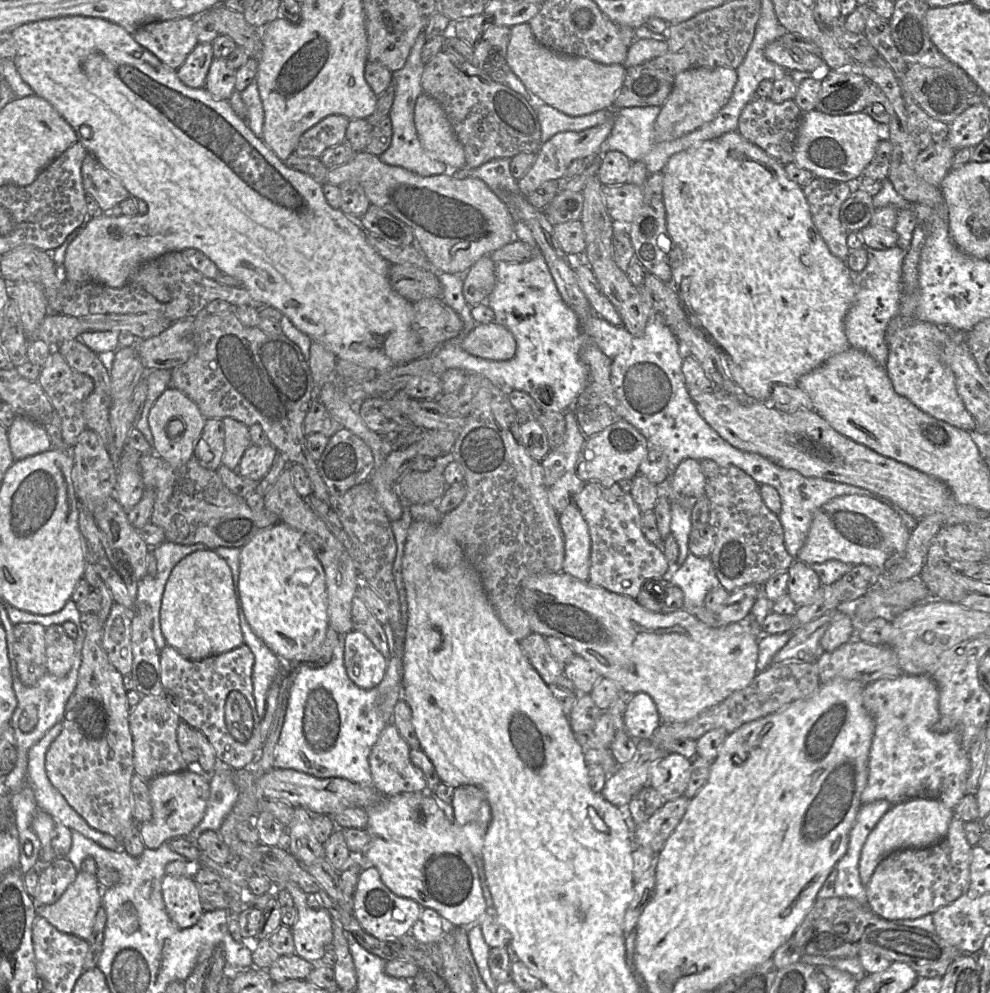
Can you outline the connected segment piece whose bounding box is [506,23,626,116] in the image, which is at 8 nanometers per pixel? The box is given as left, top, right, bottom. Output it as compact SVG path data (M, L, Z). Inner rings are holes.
M530 24L511 27L506 65L540 102L569 116L581 116L602 109L612 109L622 87L626 67L623 64L605 65L586 57L557 53L537 41Z

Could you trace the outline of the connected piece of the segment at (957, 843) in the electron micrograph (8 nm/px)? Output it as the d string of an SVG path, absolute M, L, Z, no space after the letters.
M954 816L946 836L925 848L905 848L884 857L866 886L868 907L879 917L894 921L915 919L946 906L969 887L972 846L967 842L963 821Z

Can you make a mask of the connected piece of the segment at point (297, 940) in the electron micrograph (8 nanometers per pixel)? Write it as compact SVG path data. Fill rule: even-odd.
M289 881L284 885L284 889L293 898L297 909L297 918L291 927L295 945L295 954L304 960L321 964L321 959L328 949L332 949L333 941L333 919L326 909L313 910L307 904L307 895L295 882Z

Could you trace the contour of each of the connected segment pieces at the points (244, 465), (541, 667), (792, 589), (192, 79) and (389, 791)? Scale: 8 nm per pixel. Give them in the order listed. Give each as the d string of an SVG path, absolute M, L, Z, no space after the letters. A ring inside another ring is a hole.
M251 444L243 454L237 473L254 481L262 480L271 469L278 451L271 445L259 447Z
M532 632L519 643L531 665L548 686L564 674L565 666L552 656L544 636Z
M797 559L788 568L787 593L797 605L809 603L819 591L822 583L818 574L811 568Z
M197 43L183 64L176 70L178 78L190 88L203 88L212 60L211 43Z
M393 722L388 723L379 735L369 755L370 771L373 786L383 796L394 796L402 793L427 793L427 781L421 769L410 760L411 748L400 735Z

